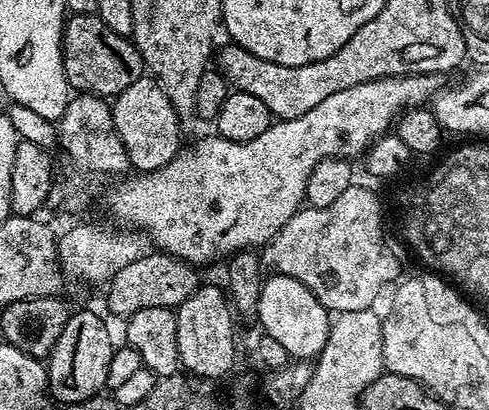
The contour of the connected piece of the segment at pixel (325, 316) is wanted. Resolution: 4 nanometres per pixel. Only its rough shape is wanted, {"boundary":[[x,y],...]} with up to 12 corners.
{"boundary":[[295,277],[261,284],[256,322],[294,360],[327,344],[331,312]]}

